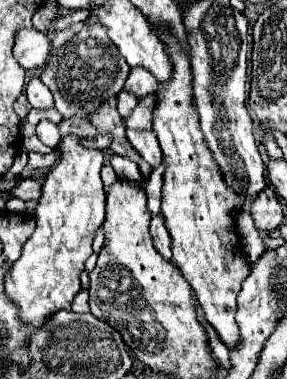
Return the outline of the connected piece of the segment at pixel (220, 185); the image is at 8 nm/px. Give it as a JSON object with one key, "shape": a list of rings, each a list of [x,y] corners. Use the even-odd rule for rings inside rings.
{"shape":[[[162,32],[162,42],[166,44],[166,50],[174,62],[174,76],[158,86],[158,106],[154,110],[154,126],[152,130],[158,136],[160,148],[164,152],[164,160],[168,162],[168,168],[164,172],[164,188],[162,188],[162,214],[166,218],[166,228],[172,236],[172,262],[178,266],[186,282],[192,286],[196,300],[204,312],[204,318],[212,328],[218,332],[222,344],[228,350],[234,350],[238,346],[238,324],[236,324],[236,298],[238,290],[244,282],[244,278],[250,274],[250,262],[244,256],[242,242],[236,230],[236,212],[242,210],[244,198],[232,192],[220,174],[218,164],[212,158],[212,152],[208,150],[202,132],[198,130],[198,112],[192,106],[192,72],[186,54],[178,48],[180,44],[172,38],[172,34]]]}

